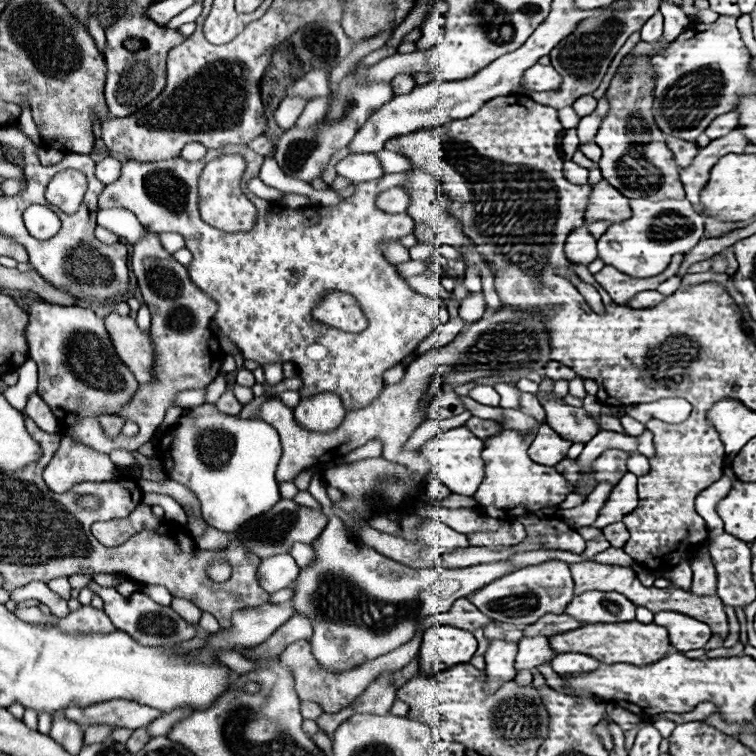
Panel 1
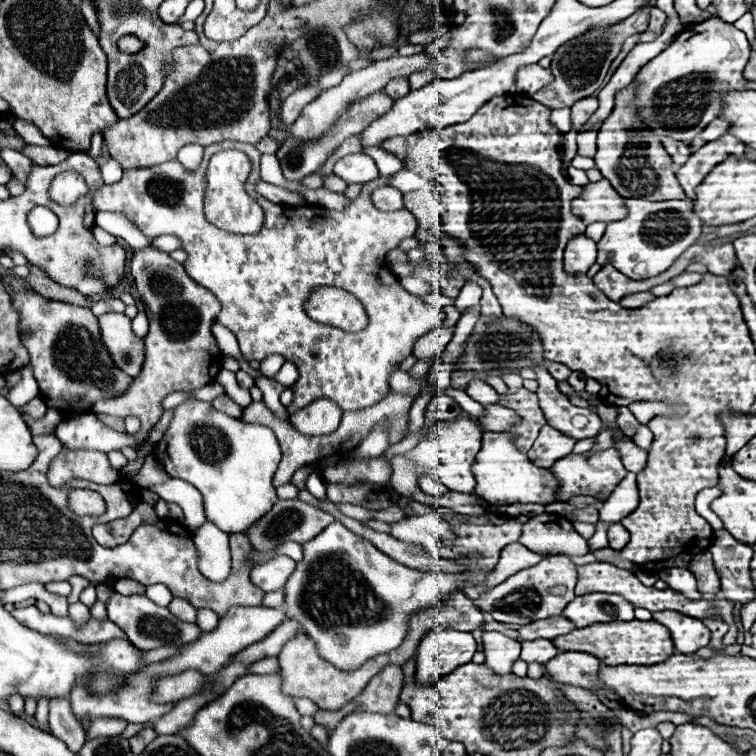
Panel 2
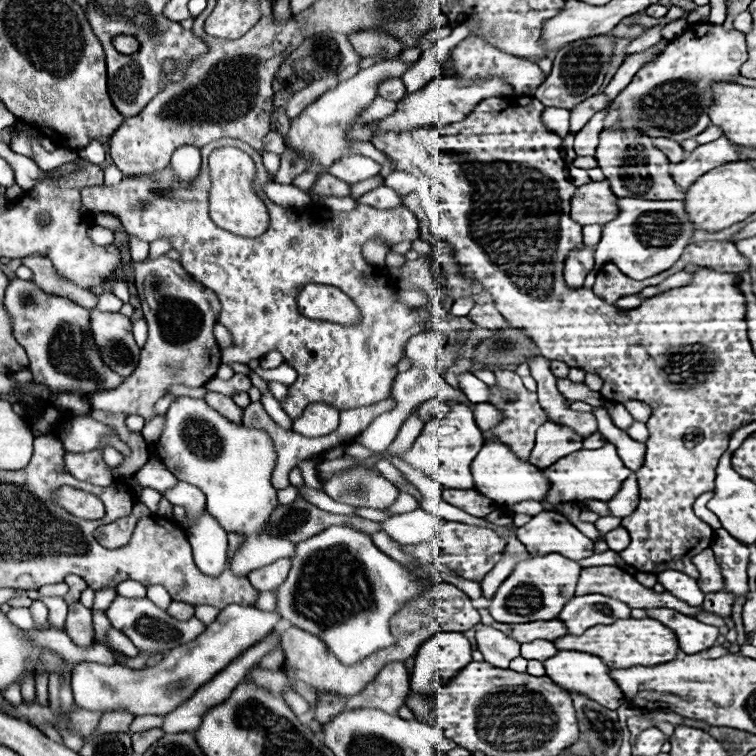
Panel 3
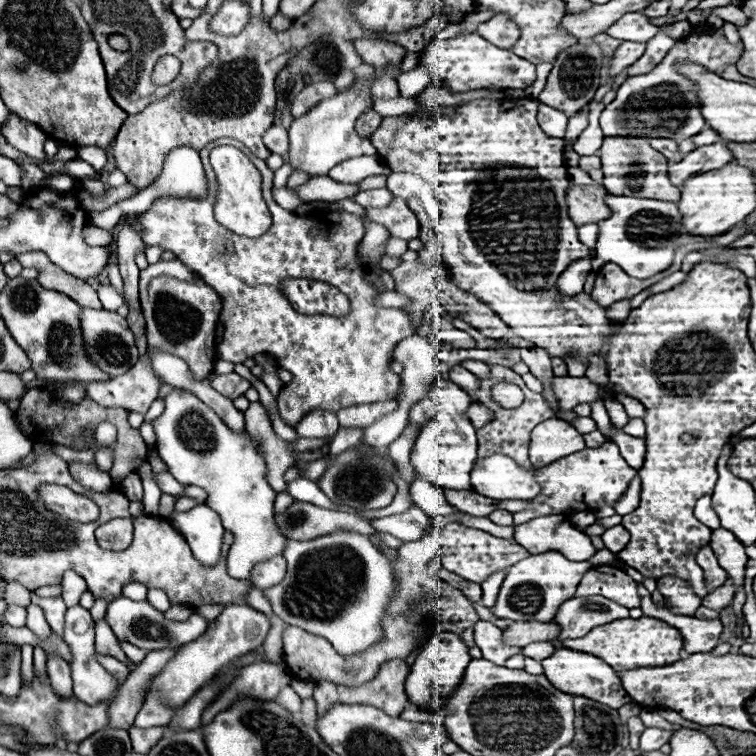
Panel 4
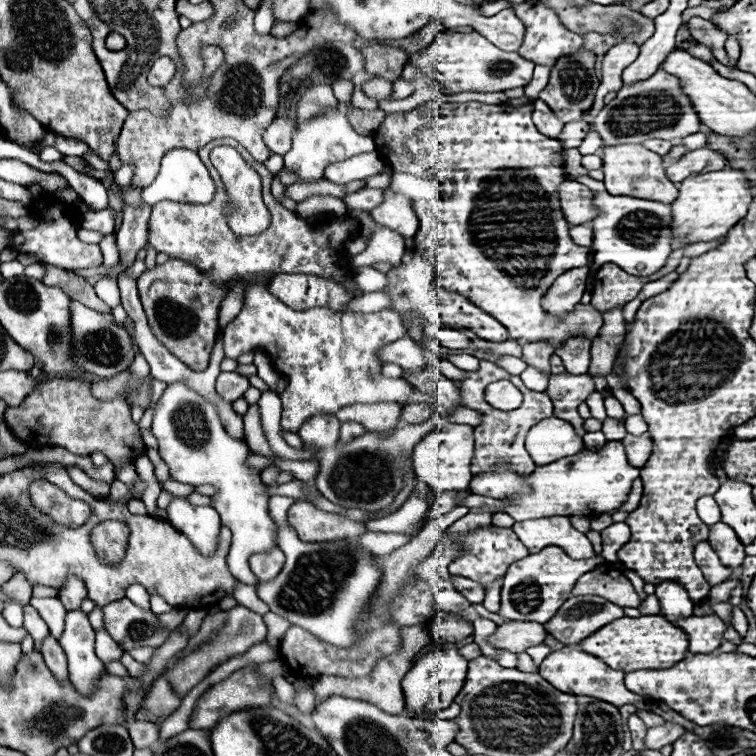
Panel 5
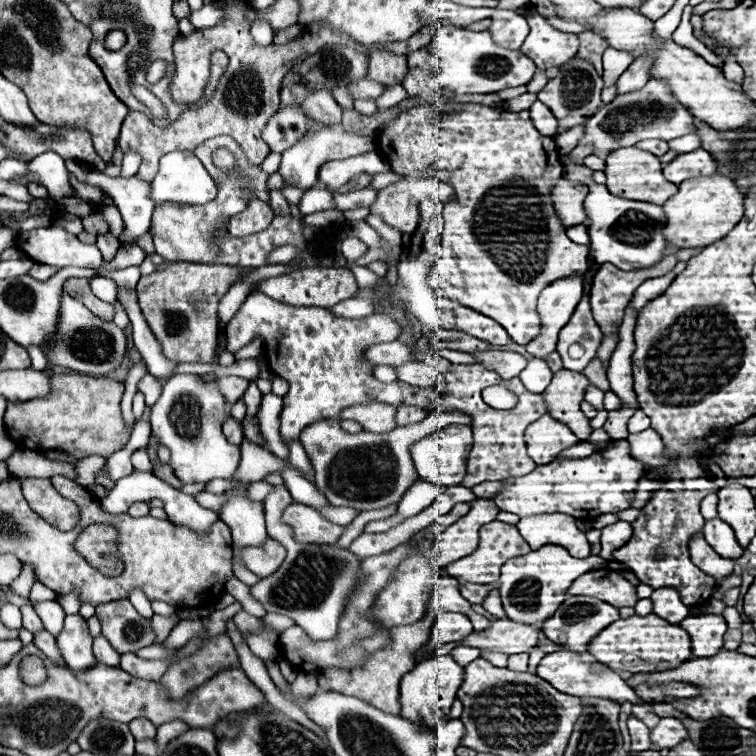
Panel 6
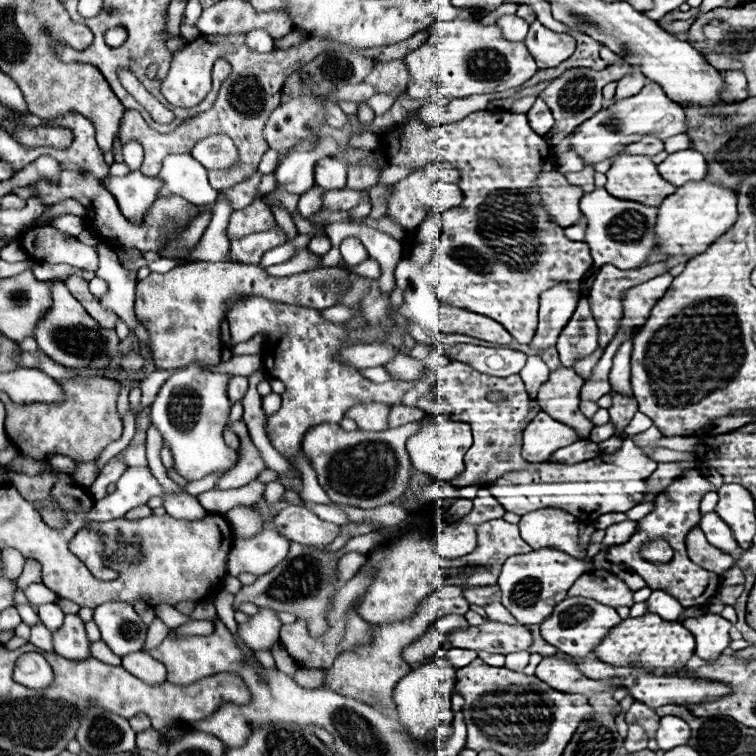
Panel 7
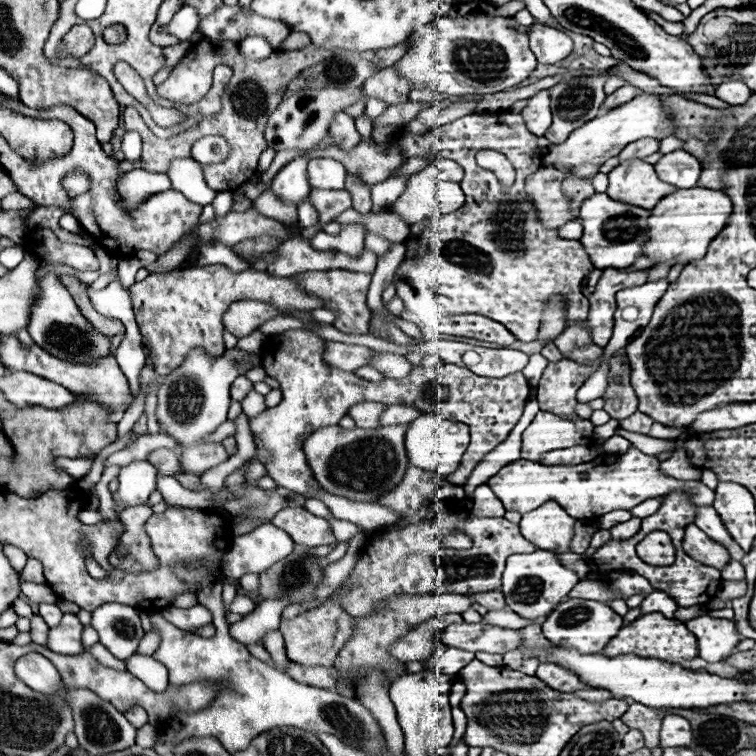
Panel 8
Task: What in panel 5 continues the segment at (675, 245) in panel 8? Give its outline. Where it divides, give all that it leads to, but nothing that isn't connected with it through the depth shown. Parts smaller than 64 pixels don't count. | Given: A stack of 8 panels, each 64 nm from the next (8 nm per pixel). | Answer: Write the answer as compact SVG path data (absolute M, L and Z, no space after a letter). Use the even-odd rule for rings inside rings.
M726 166L718 172L690 176L680 182L680 196L672 202L672 208L676 208L676 224L672 228L672 236L684 238L690 244L722 238L748 214L750 202L752 186L744 176L744 170Z

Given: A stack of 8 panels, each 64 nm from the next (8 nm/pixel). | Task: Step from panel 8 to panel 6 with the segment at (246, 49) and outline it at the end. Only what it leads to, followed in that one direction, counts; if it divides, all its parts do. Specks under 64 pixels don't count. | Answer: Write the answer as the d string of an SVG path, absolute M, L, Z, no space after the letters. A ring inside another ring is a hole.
M256 20L252 24L250 32L252 32L252 36L254 36L254 40L258 44L270 44L272 42L272 28L270 28L270 24L266 20Z

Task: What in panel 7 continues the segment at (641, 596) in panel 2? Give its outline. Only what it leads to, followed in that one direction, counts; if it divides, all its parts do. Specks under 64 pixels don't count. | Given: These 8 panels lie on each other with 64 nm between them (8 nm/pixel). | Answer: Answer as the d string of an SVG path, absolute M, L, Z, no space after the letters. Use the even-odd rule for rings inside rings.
M596 570L596 572L584 574L568 590L568 596L592 598L592 600L598 600L598 602L614 606L614 608L632 606L634 604L632 594L634 592L608 570Z

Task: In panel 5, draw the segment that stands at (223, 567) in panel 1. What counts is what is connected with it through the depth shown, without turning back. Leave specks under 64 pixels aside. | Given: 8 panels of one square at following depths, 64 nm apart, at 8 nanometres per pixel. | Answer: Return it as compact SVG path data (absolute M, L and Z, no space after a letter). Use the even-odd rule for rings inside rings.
M172 496L172 504L168 506L170 524L188 536L194 548L202 556L214 556L218 532L220 532L220 516L210 506L190 506L186 498Z

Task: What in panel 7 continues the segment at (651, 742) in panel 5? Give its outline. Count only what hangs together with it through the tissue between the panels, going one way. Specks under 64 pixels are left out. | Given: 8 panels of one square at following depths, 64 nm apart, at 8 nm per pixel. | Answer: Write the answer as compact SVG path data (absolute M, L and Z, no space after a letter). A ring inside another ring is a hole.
M664 716L660 720L660 728L654 738L656 738L660 750L670 750L670 748L686 744L690 740L690 728L678 716Z

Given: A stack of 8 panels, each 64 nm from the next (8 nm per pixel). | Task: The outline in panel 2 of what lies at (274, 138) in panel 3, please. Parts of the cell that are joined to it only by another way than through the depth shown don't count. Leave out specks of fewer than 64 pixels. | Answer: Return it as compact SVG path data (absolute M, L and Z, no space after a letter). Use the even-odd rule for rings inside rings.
M264 136L264 138L256 144L256 150L260 150L262 154L276 154L278 148L280 148L280 144L278 144L274 138L270 138L270 136Z

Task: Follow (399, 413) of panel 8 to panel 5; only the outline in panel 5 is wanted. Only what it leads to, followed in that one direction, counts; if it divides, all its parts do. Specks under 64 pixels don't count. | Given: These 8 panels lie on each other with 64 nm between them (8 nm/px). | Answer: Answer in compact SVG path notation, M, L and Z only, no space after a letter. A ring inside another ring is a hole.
M406 404L402 408L402 422L404 424L420 424L424 420L430 420L434 414L432 404Z

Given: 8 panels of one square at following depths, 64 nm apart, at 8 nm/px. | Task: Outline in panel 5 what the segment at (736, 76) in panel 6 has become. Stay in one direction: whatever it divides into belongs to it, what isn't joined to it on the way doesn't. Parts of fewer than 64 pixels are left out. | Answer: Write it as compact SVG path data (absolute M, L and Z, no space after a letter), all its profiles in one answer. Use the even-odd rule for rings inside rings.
M729 36L724 46L728 58L730 58L730 64L732 64L732 66L736 66L736 62L738 62L738 56L740 56L740 44L735 36Z

